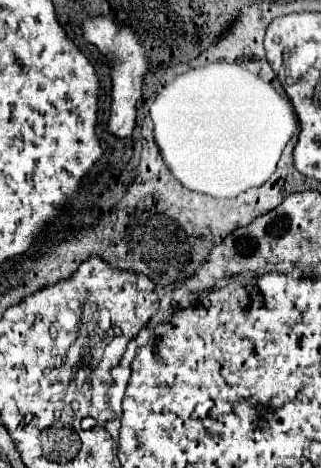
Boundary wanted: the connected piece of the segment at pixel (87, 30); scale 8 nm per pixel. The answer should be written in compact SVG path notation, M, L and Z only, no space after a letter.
M85 18L83 20L83 34L85 40L95 44L105 56L113 58L115 66L111 68L113 76L113 88L111 88L111 114L109 114L109 130L119 136L131 136L131 130L135 126L135 104L141 98L141 88L143 88L143 74L147 70L147 60L145 52L141 48L139 38L133 34L129 28L117 28L111 18Z

